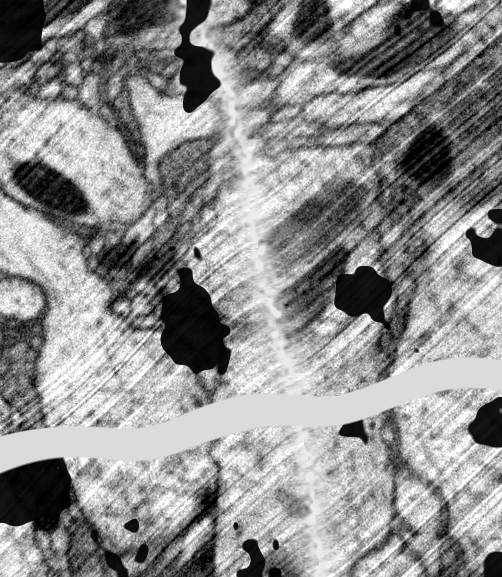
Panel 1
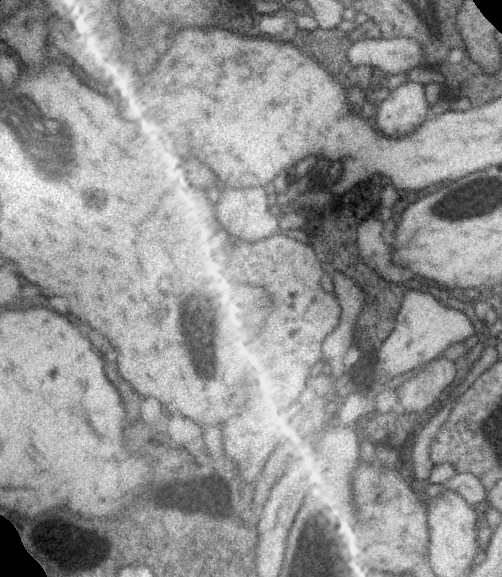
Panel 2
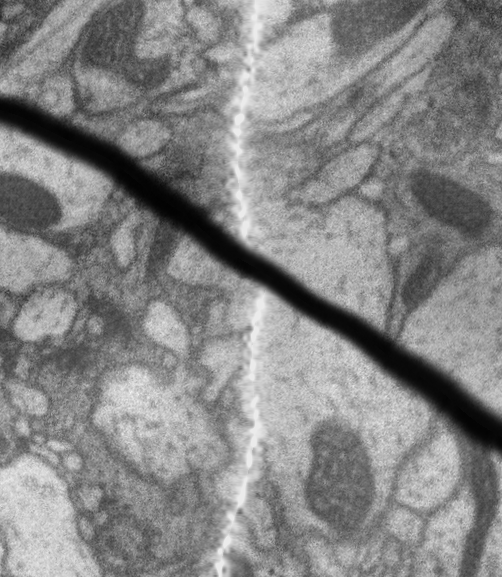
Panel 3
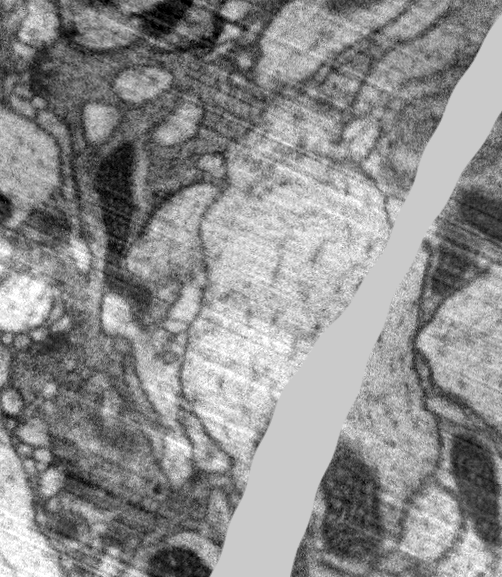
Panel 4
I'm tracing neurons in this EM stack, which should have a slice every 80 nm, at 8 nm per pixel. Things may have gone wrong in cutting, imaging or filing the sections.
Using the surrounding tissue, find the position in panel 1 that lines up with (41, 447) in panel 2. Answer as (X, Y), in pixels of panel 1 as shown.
(501, 321)

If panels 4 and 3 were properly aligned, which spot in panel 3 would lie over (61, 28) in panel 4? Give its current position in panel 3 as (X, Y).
(77, 86)

